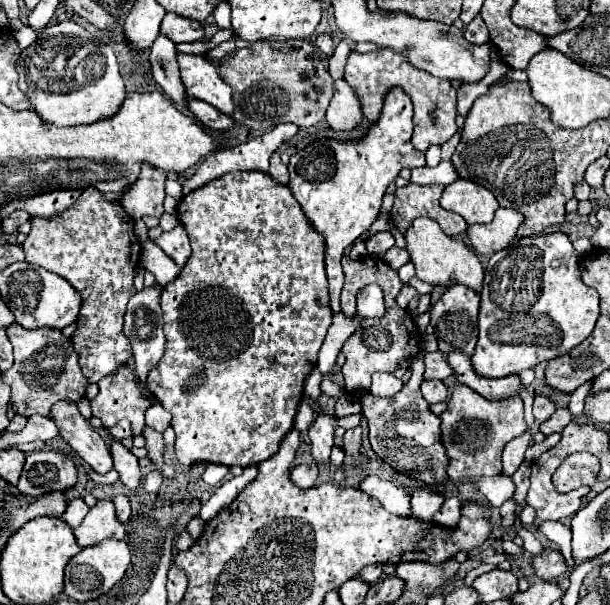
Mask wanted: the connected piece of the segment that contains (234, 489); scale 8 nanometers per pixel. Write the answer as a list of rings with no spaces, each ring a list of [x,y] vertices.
[[[248,466],[248,468],[244,468],[242,476],[236,476],[236,478],[232,478],[232,480],[224,482],[224,484],[214,492],[214,496],[202,506],[202,510],[200,510],[202,520],[210,520],[210,518],[216,516],[222,508],[226,508],[226,506],[242,492],[242,488],[244,488],[248,482],[252,482],[254,478],[256,478],[256,466]]]

